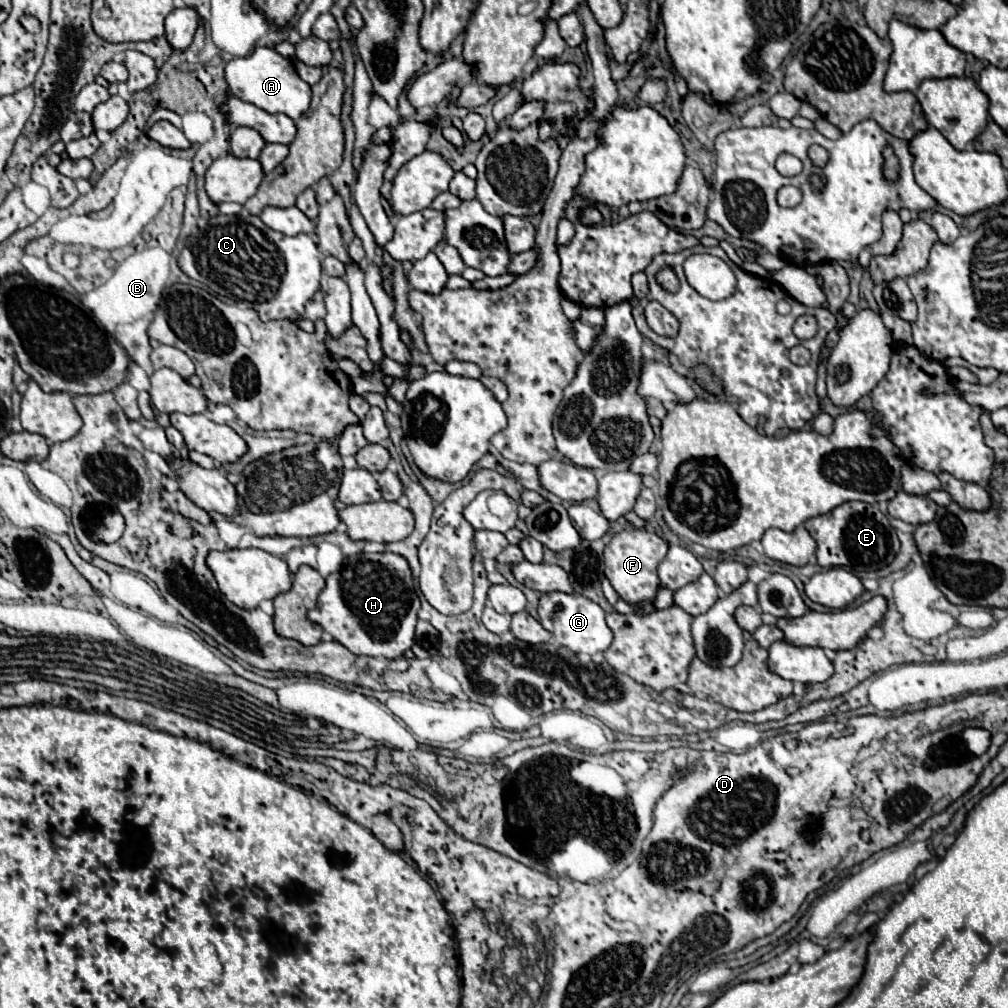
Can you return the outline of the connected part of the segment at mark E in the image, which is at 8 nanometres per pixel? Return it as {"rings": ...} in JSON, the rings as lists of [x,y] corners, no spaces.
{"rings":[[[844,502],[828,514],[806,520],[804,528],[818,544],[816,558],[822,568],[842,566],[852,572],[874,572],[888,566],[900,550],[896,530],[890,526],[888,518],[866,502]]]}

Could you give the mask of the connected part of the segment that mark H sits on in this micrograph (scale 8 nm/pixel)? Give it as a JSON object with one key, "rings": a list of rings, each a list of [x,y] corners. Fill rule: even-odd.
{"rings":[[[382,552],[346,558],[342,568],[326,578],[318,606],[308,612],[308,618],[354,654],[400,658],[414,644],[418,610],[420,600],[408,562],[400,554]]]}

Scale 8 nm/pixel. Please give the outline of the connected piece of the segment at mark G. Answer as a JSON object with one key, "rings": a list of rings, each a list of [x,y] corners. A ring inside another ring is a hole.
{"rings":[[[546,592],[538,602],[538,620],[554,636],[558,646],[566,646],[572,652],[596,654],[604,652],[612,644],[612,630],[604,622],[604,610],[580,594]]]}

